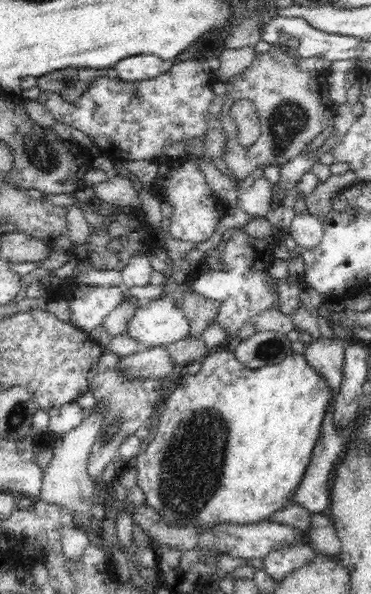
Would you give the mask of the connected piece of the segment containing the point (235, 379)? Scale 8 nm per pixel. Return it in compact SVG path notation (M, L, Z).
M221 346L201 359L202 366L198 373L185 375L176 389L166 397L159 423L153 428L154 438L146 444L146 450L142 451L136 458L135 467L137 485L146 494L145 504L154 510L159 510L163 518L168 522L176 522L179 526L212 526L216 522L252 523L268 521L272 514L288 506L292 494L296 492L298 484L302 482L302 476L306 472L308 464L311 463L313 448L320 438L320 427L323 418L331 404L331 386L327 379L316 371L306 360L303 354L288 354L282 362L273 363L272 366L261 366L256 369L245 367L236 355Z

